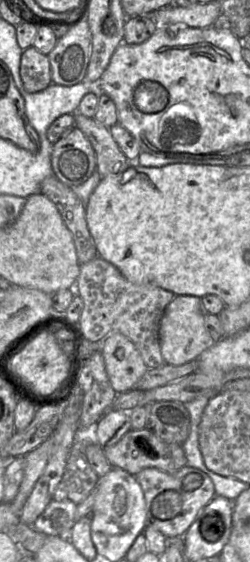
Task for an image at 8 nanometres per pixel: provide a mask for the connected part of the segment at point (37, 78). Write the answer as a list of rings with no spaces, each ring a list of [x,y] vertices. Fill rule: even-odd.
[[[31,46],[23,50],[20,76],[28,92],[40,92],[51,83],[51,67],[48,55]]]

